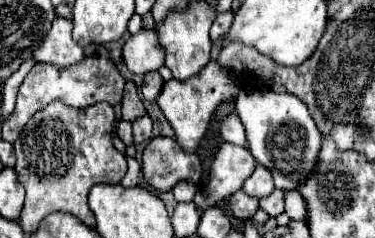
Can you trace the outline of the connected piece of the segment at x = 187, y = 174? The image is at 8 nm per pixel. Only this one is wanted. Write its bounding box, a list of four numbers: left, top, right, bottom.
[141,137,201,191]

